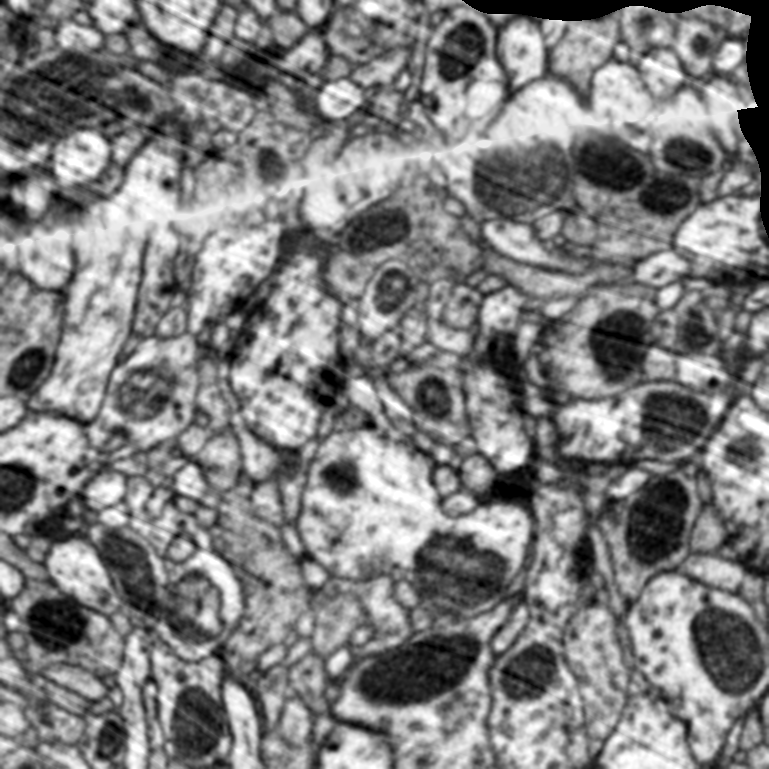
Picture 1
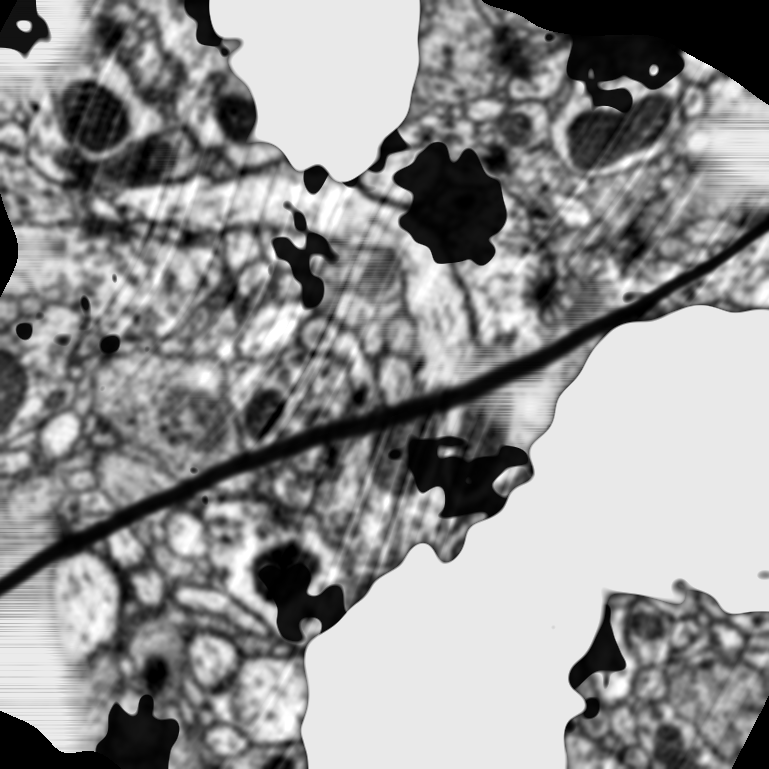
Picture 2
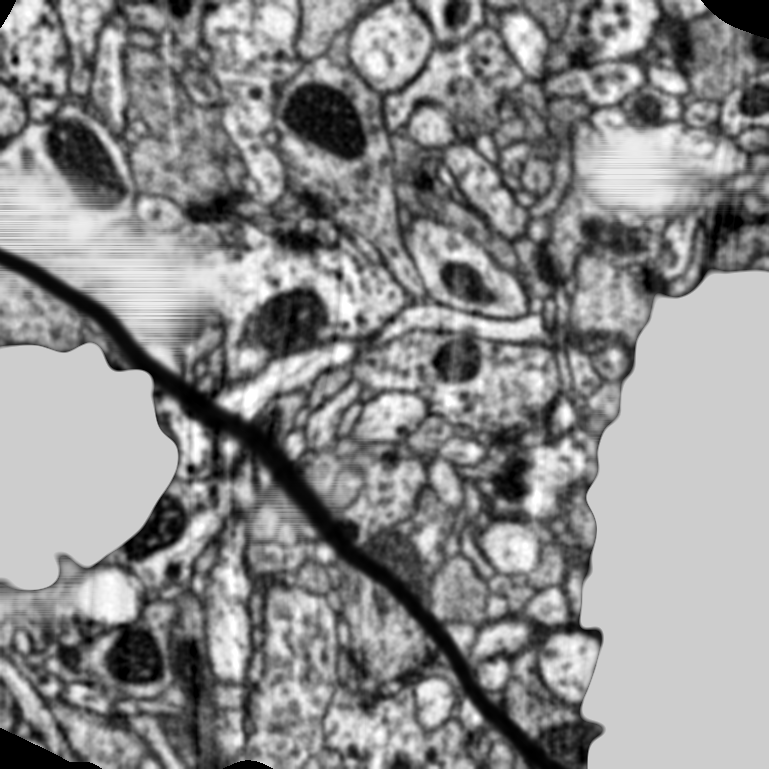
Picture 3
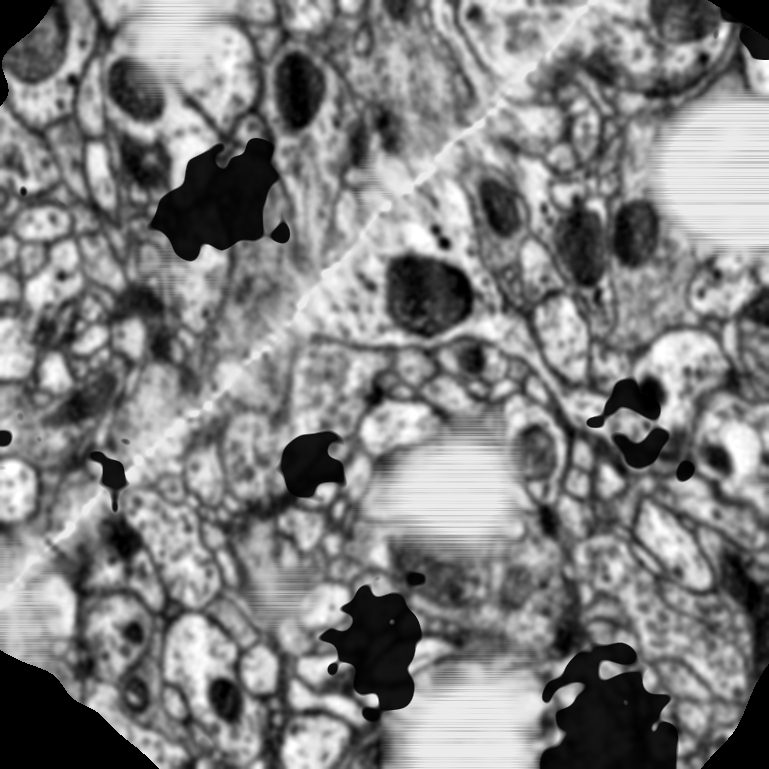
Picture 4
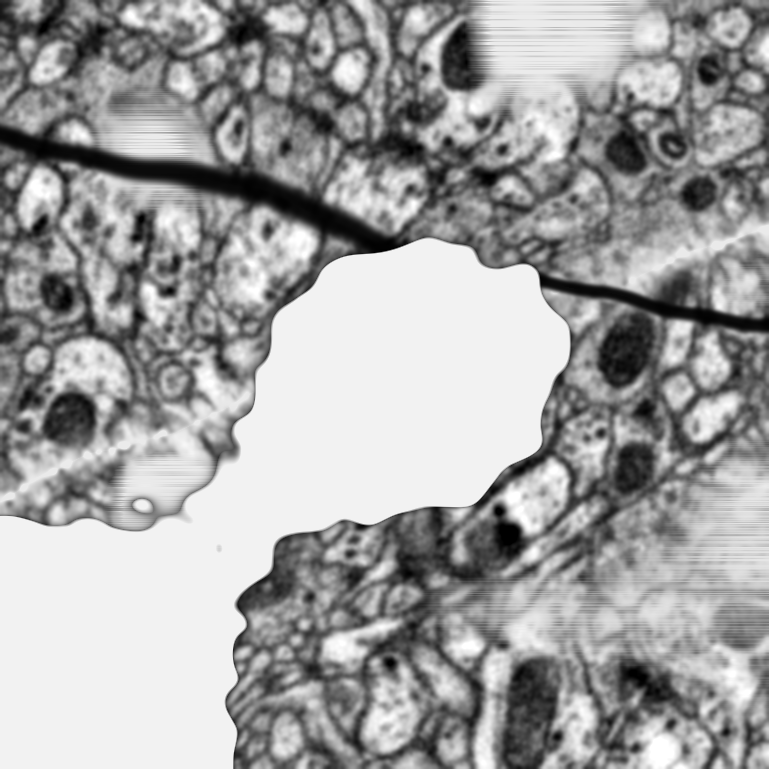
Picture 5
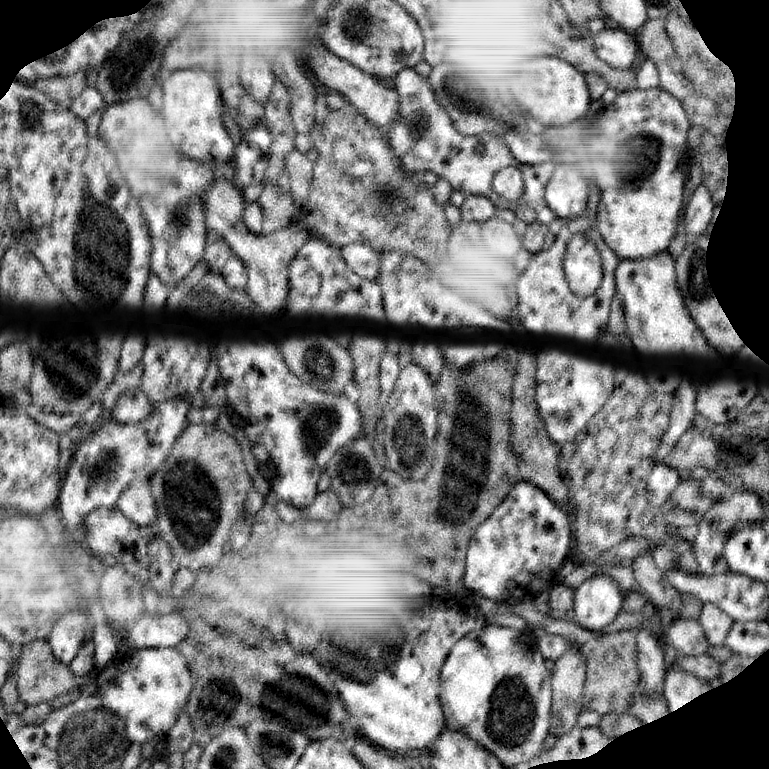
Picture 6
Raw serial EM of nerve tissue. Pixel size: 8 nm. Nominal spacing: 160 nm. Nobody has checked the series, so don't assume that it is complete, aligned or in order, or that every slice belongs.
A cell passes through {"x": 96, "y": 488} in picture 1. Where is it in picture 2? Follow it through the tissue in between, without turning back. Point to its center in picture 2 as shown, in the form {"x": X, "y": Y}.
{"x": 212, "y": 656}

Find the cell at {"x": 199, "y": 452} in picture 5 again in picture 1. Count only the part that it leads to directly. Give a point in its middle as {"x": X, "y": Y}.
{"x": 187, "y": 481}

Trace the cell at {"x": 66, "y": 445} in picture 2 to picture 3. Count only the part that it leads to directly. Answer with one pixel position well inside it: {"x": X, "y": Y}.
{"x": 435, "y": 702}

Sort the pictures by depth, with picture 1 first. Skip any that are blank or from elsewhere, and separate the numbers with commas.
1, 6, 5, 4, 3, 2

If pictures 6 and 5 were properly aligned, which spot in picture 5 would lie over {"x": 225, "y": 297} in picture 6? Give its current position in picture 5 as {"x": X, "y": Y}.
{"x": 457, "y": 567}

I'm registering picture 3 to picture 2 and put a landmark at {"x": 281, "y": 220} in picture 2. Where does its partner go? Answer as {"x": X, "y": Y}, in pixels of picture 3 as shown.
{"x": 239, "y": 489}

